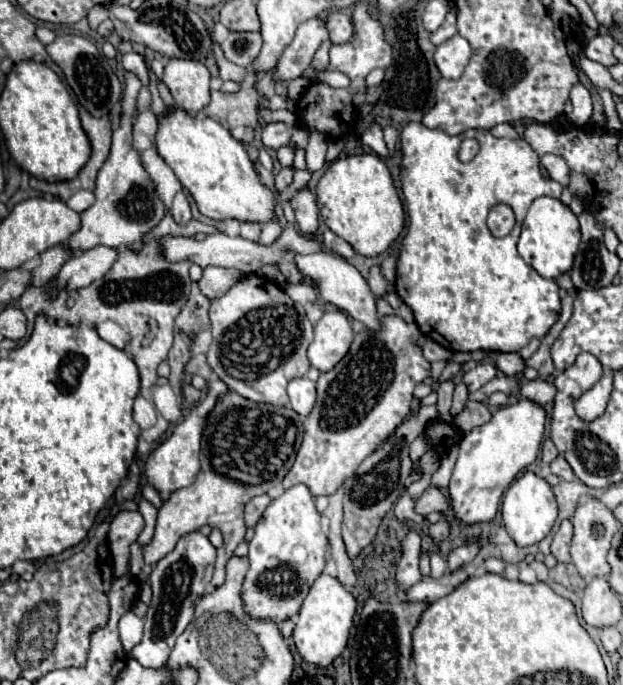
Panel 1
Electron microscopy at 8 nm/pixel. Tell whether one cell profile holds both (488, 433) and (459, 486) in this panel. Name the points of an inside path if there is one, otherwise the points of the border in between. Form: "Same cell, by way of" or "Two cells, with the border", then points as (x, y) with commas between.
Same cell, by way of (472, 461)

